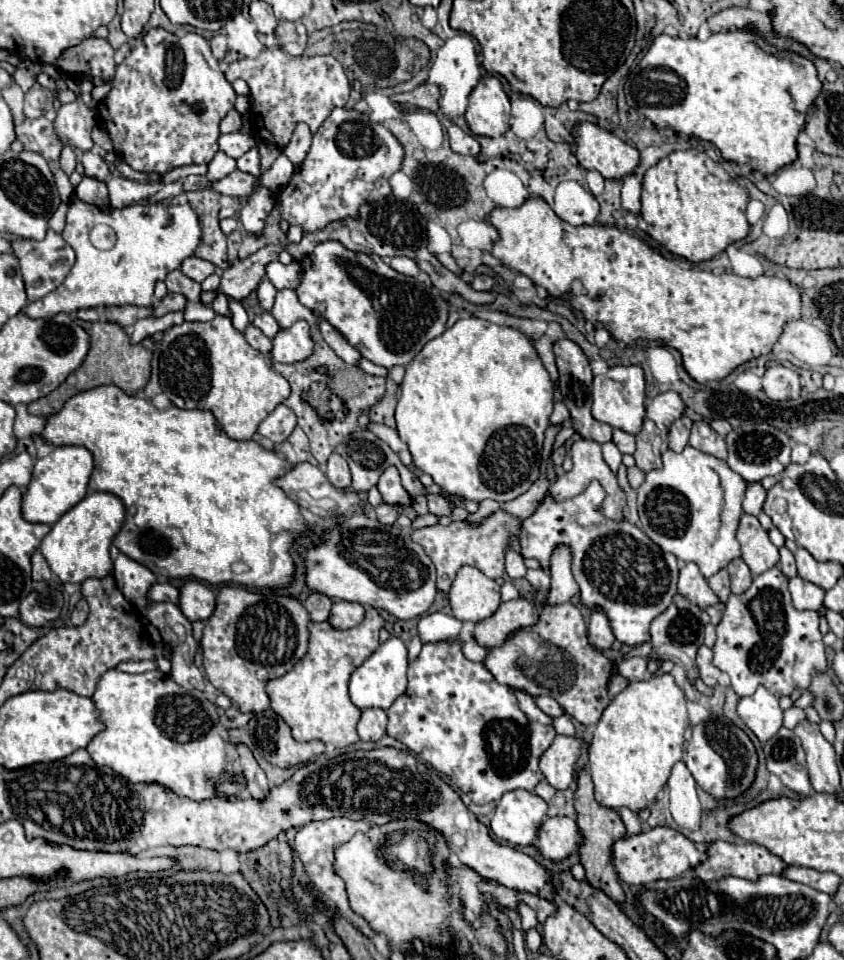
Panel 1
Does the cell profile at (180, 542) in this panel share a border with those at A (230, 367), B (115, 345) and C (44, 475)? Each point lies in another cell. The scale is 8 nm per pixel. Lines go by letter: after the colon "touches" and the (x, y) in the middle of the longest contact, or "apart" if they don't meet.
A: touches (216, 421)
B: touches (91, 389)
C: touches (90, 453)

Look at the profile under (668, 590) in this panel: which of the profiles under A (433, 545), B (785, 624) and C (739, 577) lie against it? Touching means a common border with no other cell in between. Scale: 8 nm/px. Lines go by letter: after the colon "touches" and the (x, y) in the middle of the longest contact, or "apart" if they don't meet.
A: touches (520, 529)
B: apart
C: apart

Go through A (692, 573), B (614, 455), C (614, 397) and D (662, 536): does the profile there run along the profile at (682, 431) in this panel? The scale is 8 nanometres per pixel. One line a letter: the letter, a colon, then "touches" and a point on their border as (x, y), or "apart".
A: apart
B: apart
C: apart
D: touches (675, 451)

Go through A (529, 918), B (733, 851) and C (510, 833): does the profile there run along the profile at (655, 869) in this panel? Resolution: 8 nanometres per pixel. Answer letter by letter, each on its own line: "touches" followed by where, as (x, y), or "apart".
A: apart
B: touches (704, 860)
C: apart

